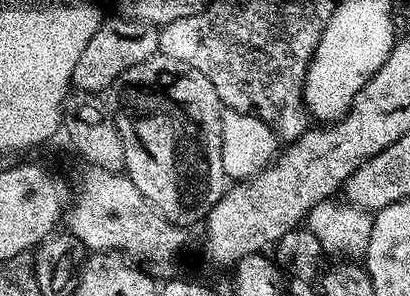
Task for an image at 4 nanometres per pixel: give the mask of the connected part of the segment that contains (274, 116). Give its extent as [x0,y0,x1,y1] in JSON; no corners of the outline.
[157,18,319,142]

